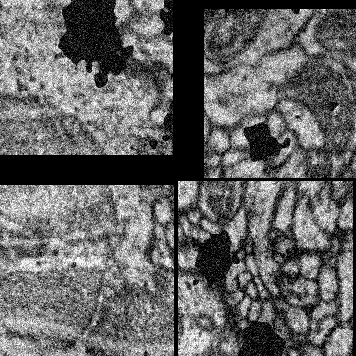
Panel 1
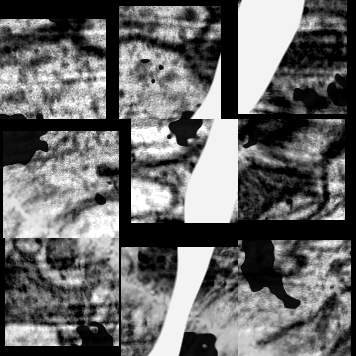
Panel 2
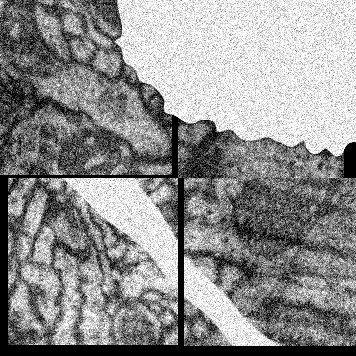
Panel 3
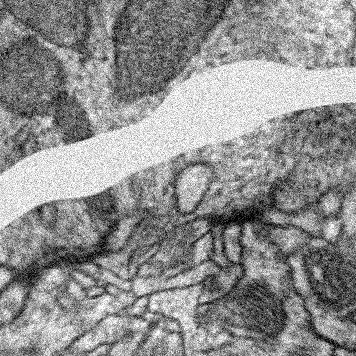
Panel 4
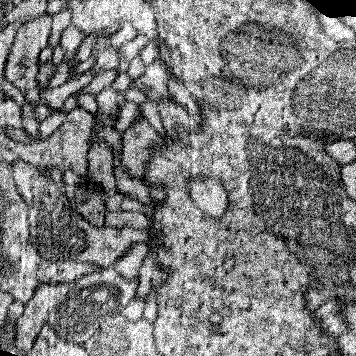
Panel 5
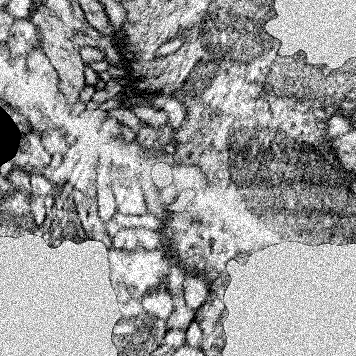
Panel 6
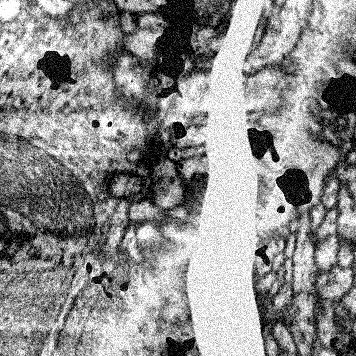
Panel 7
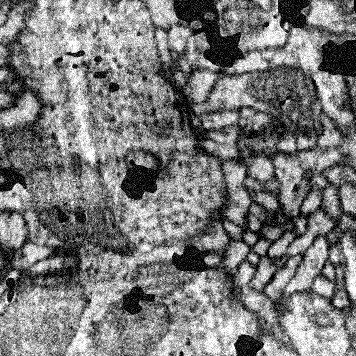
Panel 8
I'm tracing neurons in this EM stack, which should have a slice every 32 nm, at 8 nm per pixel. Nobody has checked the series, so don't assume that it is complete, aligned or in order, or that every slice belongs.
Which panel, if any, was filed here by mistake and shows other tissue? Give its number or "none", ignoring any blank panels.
2

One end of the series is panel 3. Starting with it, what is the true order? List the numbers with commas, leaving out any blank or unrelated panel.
3, 1, 7, 6, 4, 5, 8

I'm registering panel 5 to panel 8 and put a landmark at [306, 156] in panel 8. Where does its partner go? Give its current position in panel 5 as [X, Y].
[54, 163]

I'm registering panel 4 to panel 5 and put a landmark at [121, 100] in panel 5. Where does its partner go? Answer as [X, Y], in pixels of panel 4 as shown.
[137, 281]

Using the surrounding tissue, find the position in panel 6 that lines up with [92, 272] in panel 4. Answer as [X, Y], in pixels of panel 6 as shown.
[114, 81]

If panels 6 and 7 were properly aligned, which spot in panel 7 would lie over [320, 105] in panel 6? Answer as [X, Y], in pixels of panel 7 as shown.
[20, 268]

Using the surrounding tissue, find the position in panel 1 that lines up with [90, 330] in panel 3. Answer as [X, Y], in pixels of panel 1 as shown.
[262, 190]

